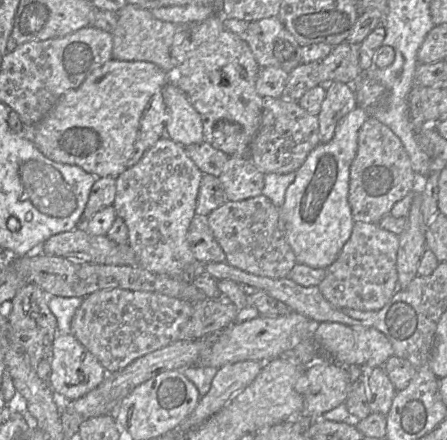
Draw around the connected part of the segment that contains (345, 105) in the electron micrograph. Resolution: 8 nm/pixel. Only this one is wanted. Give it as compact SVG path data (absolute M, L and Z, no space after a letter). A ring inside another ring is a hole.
M330 82L326 85L326 96L318 114L320 142L329 142L335 133L338 122L357 107L353 85L343 82Z

